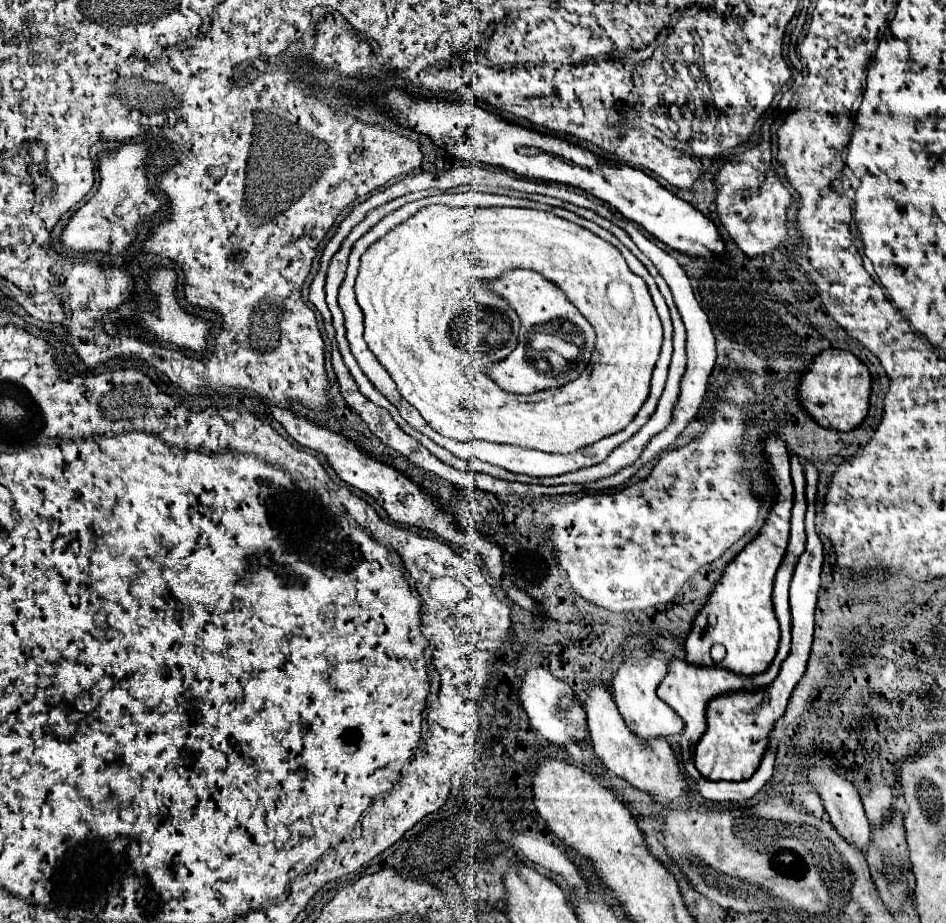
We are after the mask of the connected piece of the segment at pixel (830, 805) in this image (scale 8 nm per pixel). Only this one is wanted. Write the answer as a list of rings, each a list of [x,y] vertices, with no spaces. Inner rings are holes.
[[[812,767],[808,771],[808,777],[810,777],[810,783],[818,789],[818,795],[822,797],[824,805],[826,805],[826,811],[830,815],[830,821],[834,825],[834,829],[850,843],[854,845],[858,851],[868,851],[868,843],[870,843],[870,821],[864,813],[864,807],[862,807],[862,801],[860,801],[860,795],[858,791],[854,789],[854,785],[850,781],[846,781],[844,777],[840,777],[838,773],[834,773],[830,767]]]

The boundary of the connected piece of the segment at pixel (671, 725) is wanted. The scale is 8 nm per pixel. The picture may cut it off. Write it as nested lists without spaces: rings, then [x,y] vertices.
[[[644,645],[640,649],[634,649],[620,665],[618,673],[612,679],[612,697],[614,703],[622,715],[622,719],[626,721],[626,725],[630,727],[630,731],[634,735],[638,735],[644,741],[652,741],[652,739],[670,739],[682,733],[684,729],[684,721],[680,719],[680,715],[676,715],[662,699],[658,699],[656,689],[660,685],[660,681],[664,679],[664,675],[668,673],[668,655],[658,653],[654,649],[650,649],[650,645]]]

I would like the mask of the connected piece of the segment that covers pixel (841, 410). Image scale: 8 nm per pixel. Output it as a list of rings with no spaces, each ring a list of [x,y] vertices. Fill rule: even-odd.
[[[828,349],[816,355],[812,367],[804,371],[804,379],[800,379],[796,389],[800,391],[800,405],[820,427],[852,431],[868,413],[870,381],[870,371],[862,361],[858,361],[858,357],[842,349]]]

